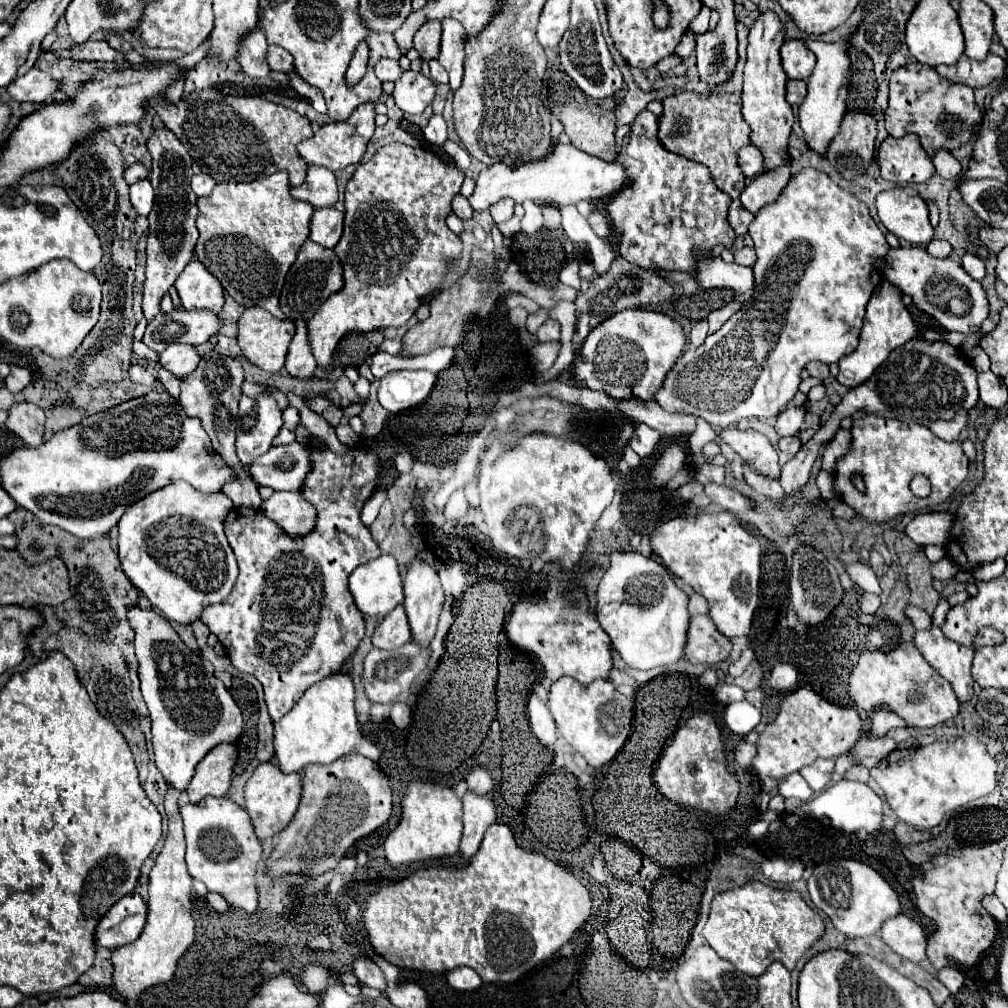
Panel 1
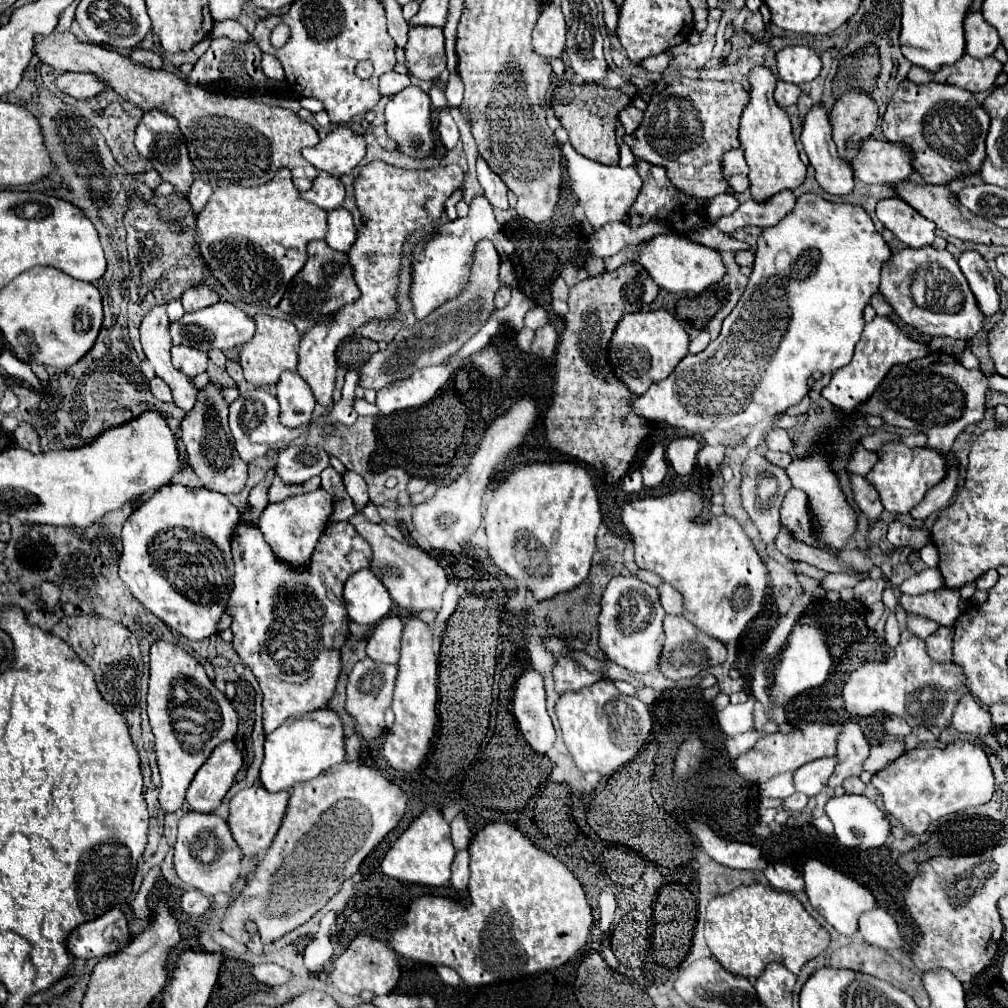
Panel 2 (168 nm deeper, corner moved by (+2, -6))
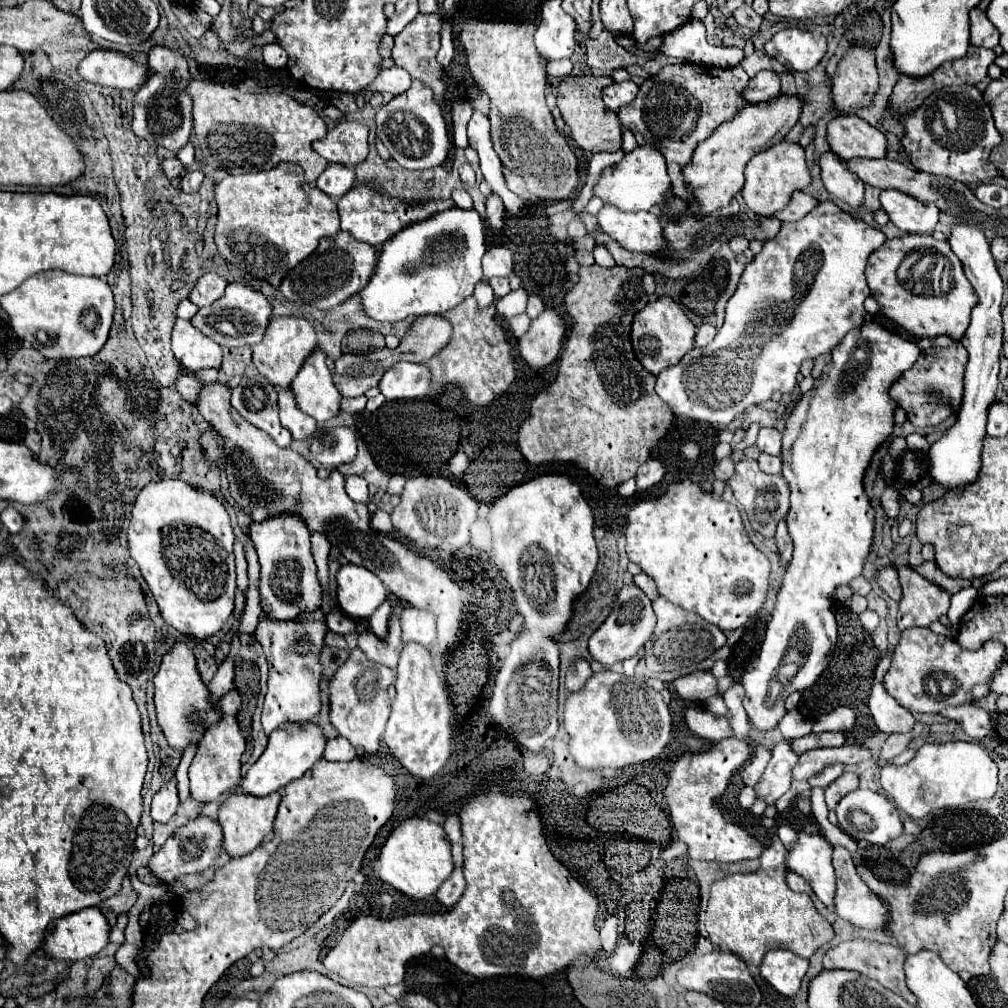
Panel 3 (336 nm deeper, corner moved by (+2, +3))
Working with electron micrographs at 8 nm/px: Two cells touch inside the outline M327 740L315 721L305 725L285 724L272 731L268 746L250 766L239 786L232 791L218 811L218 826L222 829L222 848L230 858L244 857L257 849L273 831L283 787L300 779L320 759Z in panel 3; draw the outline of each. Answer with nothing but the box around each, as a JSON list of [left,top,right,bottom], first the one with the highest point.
[[236,721,326,798],[218,791,282,858]]

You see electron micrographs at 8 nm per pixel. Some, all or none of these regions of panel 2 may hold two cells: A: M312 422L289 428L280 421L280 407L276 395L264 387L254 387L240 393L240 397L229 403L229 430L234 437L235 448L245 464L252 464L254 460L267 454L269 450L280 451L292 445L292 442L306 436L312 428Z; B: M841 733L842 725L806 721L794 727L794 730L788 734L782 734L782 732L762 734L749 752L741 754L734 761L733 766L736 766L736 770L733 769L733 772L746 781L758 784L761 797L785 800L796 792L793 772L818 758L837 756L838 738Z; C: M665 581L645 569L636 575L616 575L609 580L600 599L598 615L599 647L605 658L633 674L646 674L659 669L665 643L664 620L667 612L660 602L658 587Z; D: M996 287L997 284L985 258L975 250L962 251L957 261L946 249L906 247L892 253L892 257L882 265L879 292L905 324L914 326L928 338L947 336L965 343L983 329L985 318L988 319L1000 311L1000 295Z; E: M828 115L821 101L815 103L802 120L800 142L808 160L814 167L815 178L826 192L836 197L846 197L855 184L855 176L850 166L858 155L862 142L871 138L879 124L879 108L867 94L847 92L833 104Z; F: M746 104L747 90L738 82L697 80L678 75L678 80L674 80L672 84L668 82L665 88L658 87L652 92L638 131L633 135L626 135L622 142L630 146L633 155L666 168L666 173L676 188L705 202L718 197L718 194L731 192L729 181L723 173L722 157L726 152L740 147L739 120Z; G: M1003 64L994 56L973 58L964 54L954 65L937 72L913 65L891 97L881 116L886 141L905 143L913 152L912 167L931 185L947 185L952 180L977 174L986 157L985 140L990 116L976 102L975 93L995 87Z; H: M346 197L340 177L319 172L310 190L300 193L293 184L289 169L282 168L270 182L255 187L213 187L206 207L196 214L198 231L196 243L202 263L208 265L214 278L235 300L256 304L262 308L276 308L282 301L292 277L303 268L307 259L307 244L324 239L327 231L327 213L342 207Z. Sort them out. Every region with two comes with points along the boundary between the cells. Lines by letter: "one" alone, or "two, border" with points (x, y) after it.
A: one
B: two, border (792, 772), (780, 772), (760, 786)
C: two, border (635, 575), (646, 582), (656, 587)
D: two, border (958, 261), (959, 269), (967, 281), (977, 307), (985, 317)
E: two, border (829, 115), (829, 124), (832, 128), (831, 138), (835, 144), (837, 154), (849, 166)
F: one
G: two, border (907, 76), (920, 84), (938, 81), (958, 85), (973, 94)
H: two, border (301, 193), (300, 196), (304, 200), (314, 203), (326, 213)

